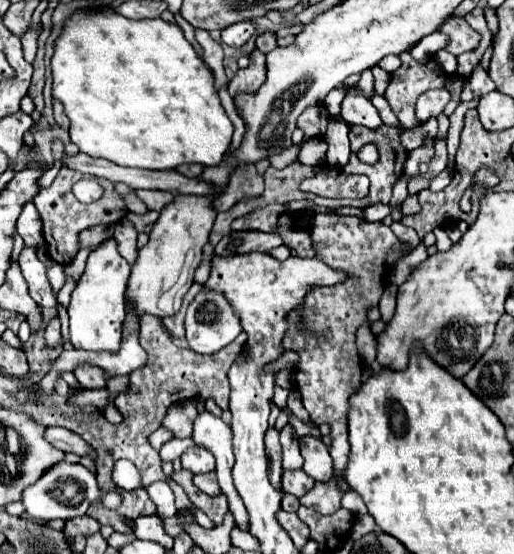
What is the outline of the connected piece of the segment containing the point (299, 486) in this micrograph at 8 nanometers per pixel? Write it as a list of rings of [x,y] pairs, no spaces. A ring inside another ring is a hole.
[[[293,470],[293,472],[283,472],[283,492],[285,494],[293,494],[297,498],[301,498],[303,494],[307,494],[313,488],[315,480],[311,476],[307,476],[303,470]]]

